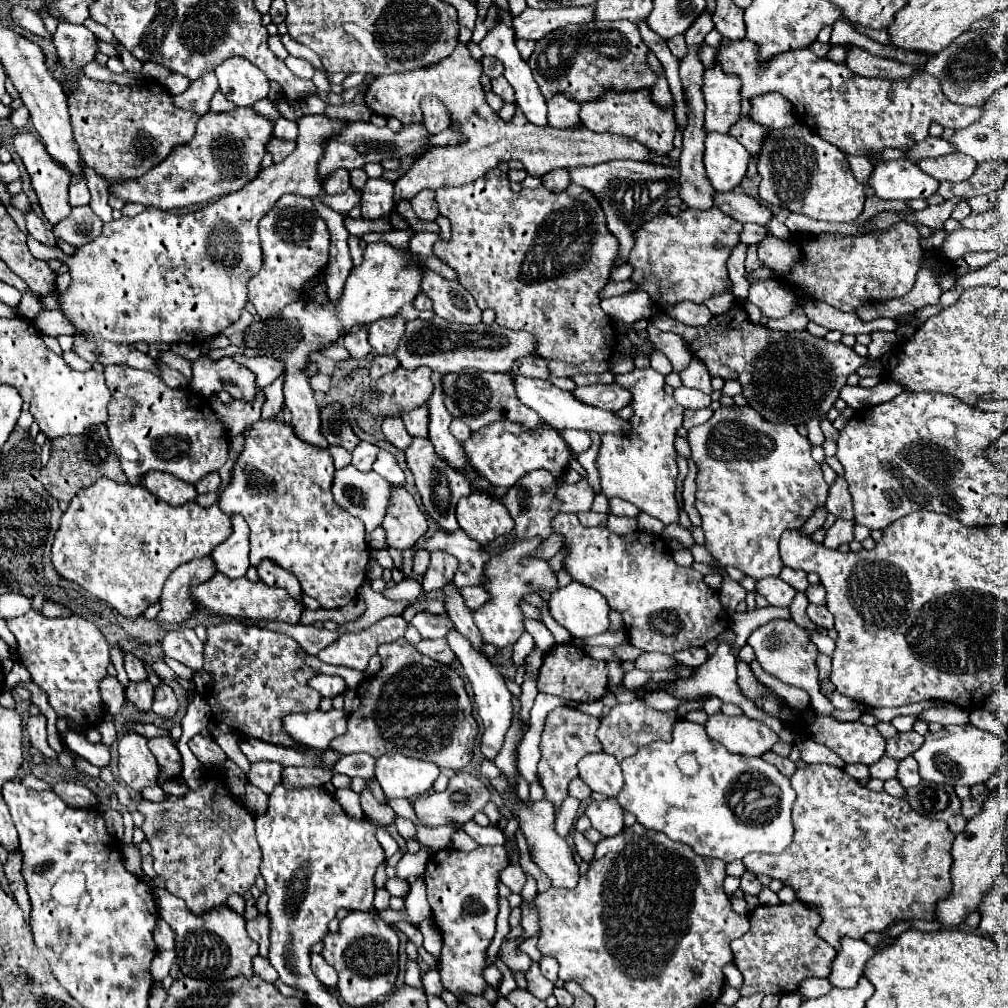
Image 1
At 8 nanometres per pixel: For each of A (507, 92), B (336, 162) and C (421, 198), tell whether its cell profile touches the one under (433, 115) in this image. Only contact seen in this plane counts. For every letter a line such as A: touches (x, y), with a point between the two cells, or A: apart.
A: apart
B: touches (426, 128)
C: apart

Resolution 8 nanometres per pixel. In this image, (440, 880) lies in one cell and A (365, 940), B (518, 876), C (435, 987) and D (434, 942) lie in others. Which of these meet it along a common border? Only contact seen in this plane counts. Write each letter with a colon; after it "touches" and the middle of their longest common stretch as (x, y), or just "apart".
A: apart
B: touches (503, 872)
C: touches (440, 979)
D: touches (440, 934)

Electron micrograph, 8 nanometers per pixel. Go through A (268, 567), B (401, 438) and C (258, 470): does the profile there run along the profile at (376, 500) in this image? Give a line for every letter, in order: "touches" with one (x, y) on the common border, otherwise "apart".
A: apart
B: apart
C: touches (342, 507)

